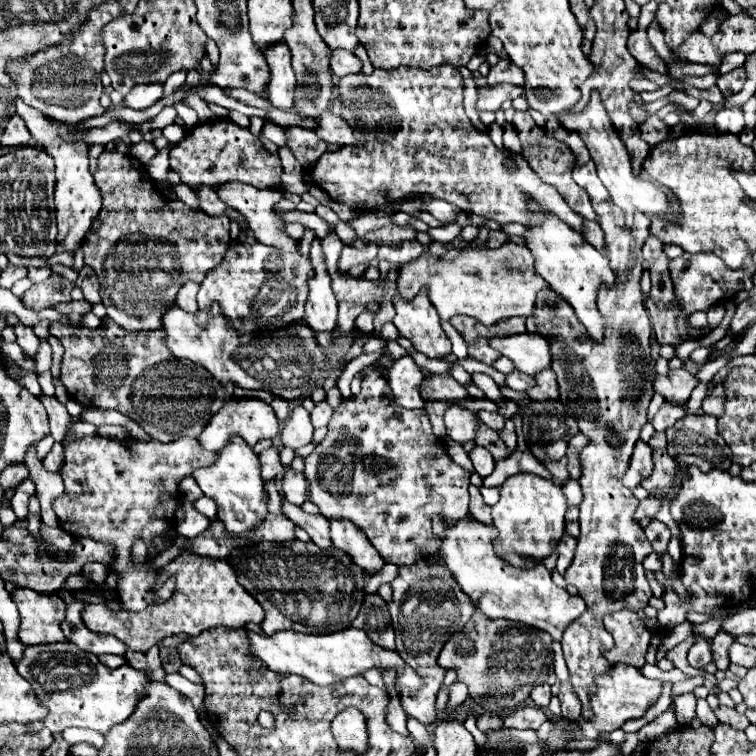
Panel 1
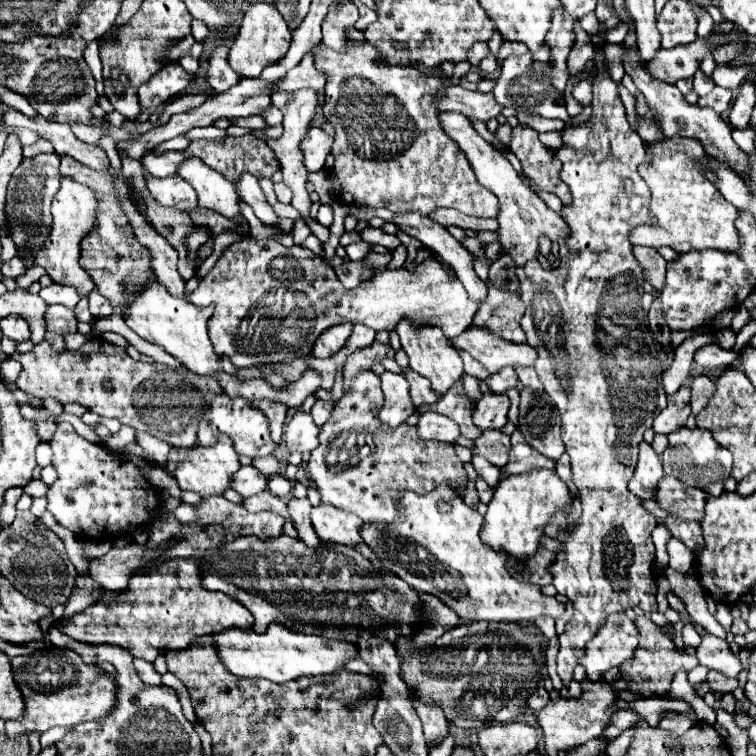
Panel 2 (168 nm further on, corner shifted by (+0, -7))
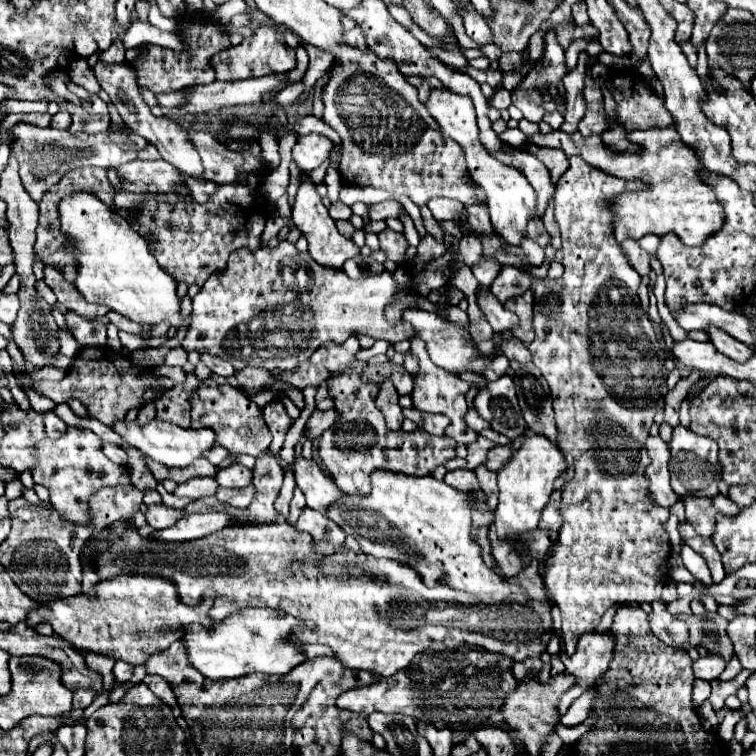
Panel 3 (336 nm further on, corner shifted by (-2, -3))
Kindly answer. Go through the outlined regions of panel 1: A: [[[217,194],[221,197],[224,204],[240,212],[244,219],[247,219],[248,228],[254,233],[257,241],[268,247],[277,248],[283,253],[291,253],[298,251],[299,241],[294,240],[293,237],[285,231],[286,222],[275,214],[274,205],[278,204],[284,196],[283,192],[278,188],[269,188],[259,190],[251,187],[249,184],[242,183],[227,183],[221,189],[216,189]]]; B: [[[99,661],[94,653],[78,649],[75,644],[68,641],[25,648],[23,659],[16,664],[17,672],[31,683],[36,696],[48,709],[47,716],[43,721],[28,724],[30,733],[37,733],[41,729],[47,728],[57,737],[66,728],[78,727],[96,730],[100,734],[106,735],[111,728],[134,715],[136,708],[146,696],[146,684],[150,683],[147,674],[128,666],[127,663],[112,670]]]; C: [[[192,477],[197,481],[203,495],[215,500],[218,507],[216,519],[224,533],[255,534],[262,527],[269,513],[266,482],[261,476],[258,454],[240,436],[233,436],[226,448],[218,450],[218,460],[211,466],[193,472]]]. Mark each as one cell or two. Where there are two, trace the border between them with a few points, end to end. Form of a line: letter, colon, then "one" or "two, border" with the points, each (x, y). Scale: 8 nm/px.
A: one
B: one
C: one

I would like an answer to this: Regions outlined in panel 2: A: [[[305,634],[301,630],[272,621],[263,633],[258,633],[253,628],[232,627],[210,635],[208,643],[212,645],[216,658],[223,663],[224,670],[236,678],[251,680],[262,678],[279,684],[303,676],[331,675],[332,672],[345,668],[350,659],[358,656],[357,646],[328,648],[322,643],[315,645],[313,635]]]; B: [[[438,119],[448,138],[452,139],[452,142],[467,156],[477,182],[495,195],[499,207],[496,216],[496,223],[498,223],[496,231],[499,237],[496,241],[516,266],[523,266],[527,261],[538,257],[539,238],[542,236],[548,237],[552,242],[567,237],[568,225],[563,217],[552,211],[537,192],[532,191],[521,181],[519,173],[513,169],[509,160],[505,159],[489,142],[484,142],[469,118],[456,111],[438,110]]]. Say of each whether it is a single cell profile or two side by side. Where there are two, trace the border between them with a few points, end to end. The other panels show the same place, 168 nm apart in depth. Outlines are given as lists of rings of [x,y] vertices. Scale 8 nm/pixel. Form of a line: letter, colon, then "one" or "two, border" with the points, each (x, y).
A: one
B: one

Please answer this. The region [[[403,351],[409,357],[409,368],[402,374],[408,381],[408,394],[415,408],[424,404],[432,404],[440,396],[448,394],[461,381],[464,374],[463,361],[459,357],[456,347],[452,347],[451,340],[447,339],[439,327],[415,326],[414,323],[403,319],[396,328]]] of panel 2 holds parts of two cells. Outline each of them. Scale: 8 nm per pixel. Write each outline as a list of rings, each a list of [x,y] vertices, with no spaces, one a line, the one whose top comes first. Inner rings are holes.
[[[403,319],[396,328],[403,351],[409,357],[409,368],[416,374],[422,375],[431,383],[431,390],[436,395],[443,396],[461,381],[464,374],[463,361],[459,357],[456,347],[452,347],[451,340],[447,339],[439,327],[415,326],[414,323]]]
[[[406,368],[402,374],[408,381],[408,394],[415,408],[435,403],[440,399],[440,396],[431,390],[431,383],[422,375],[416,374],[411,368]]]

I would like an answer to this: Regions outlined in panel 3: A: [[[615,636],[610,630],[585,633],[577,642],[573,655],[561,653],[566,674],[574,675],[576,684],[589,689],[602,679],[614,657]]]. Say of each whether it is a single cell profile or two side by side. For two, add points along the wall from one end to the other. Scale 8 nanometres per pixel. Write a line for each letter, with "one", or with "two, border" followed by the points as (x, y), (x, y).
A: one

